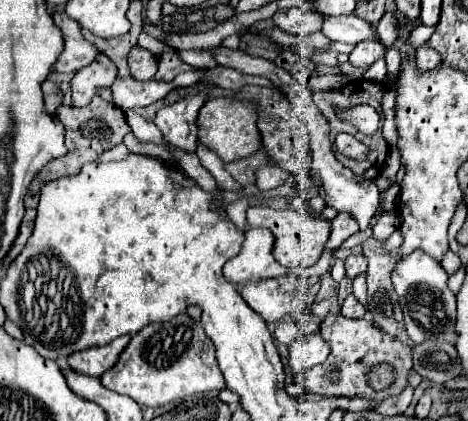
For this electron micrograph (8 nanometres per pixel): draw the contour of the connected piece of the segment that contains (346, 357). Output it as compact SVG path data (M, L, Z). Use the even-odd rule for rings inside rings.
M327 315L325 321L321 323L321 331L323 331L323 337L331 345L331 353L325 363L303 373L305 391L323 393L323 395L339 395L339 397L349 397L349 399L359 397L359 399L367 399L367 401L383 401L387 397L397 397L403 393L403 389L407 387L409 371L411 371L411 347L407 343L401 343L395 337L387 337L387 333L377 329L367 319L347 319L343 315ZM377 363L389 363L397 371L397 381L383 393L375 393L365 381L365 373ZM333 367L337 367L341 371L339 383L325 381L327 373Z

